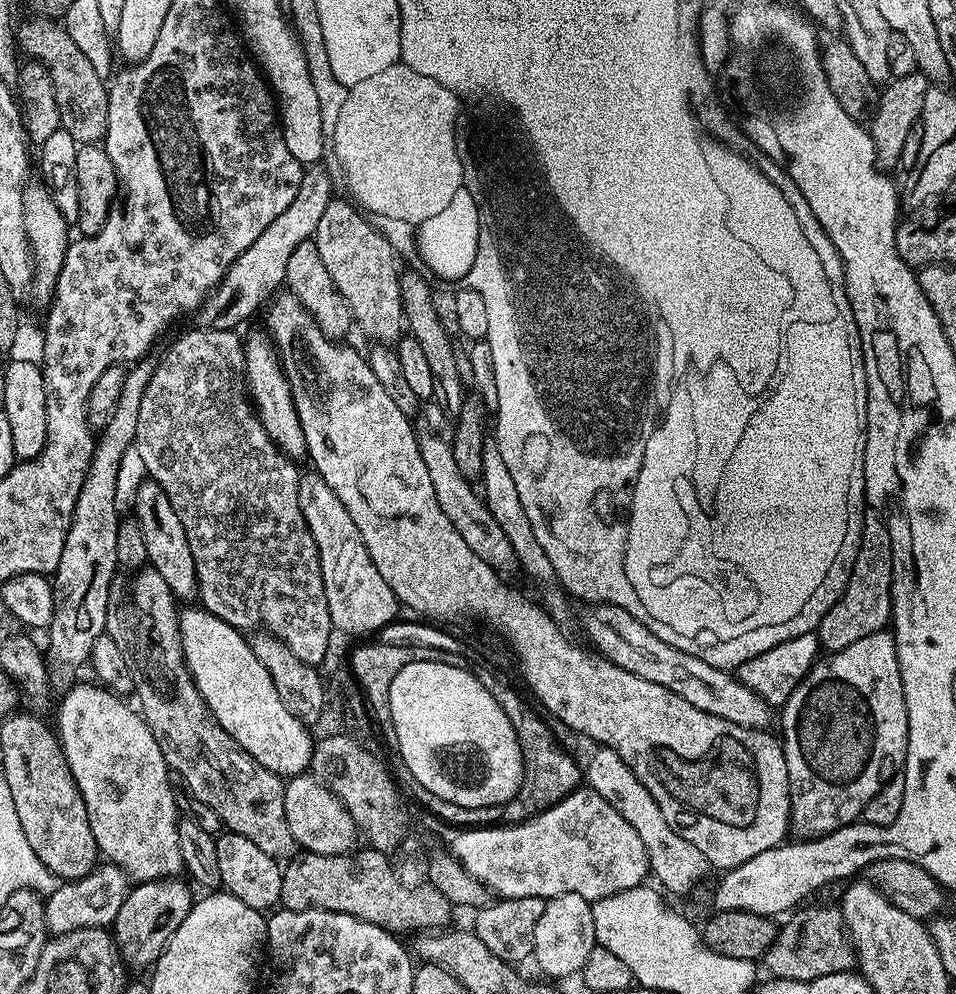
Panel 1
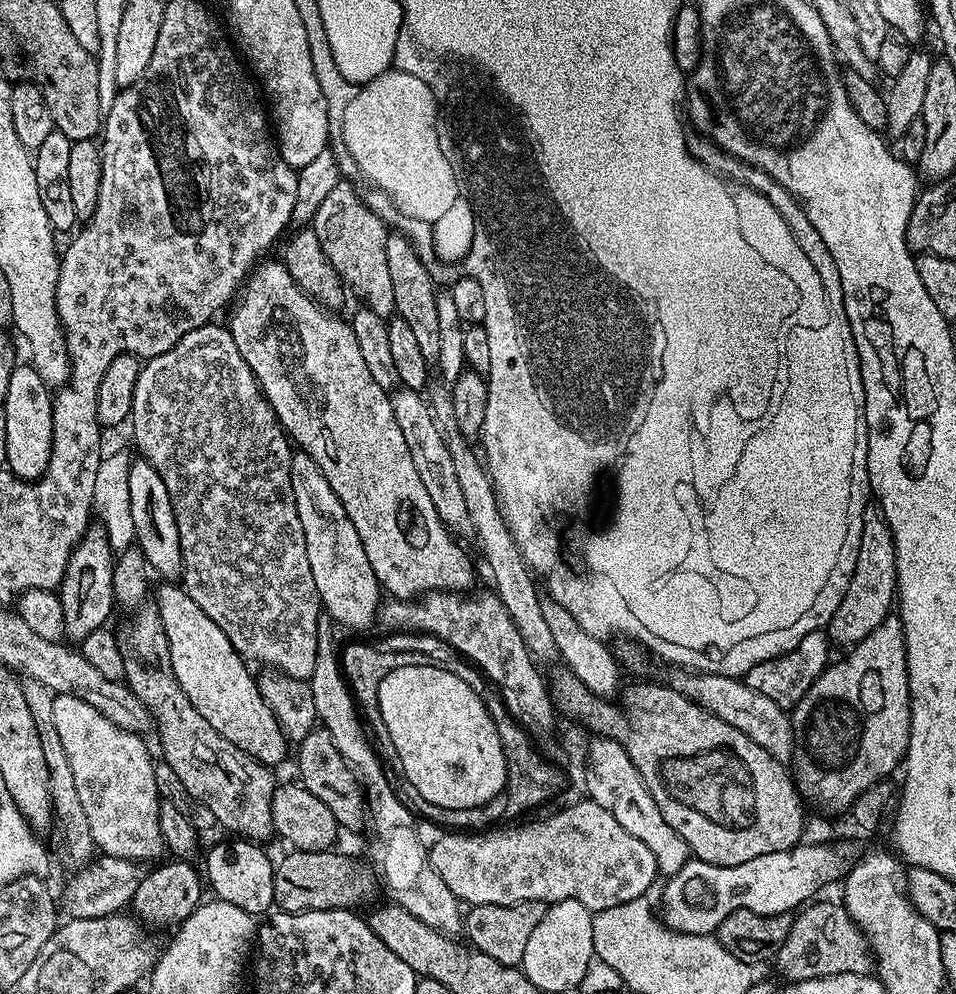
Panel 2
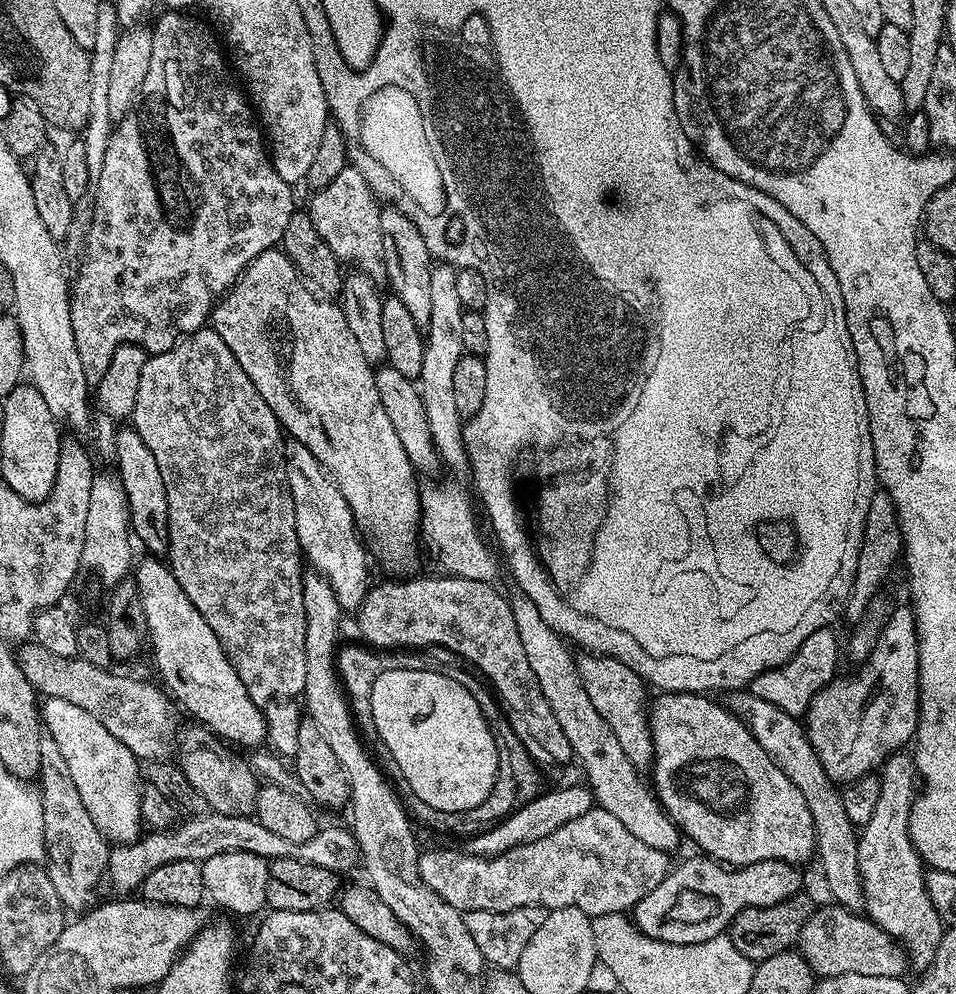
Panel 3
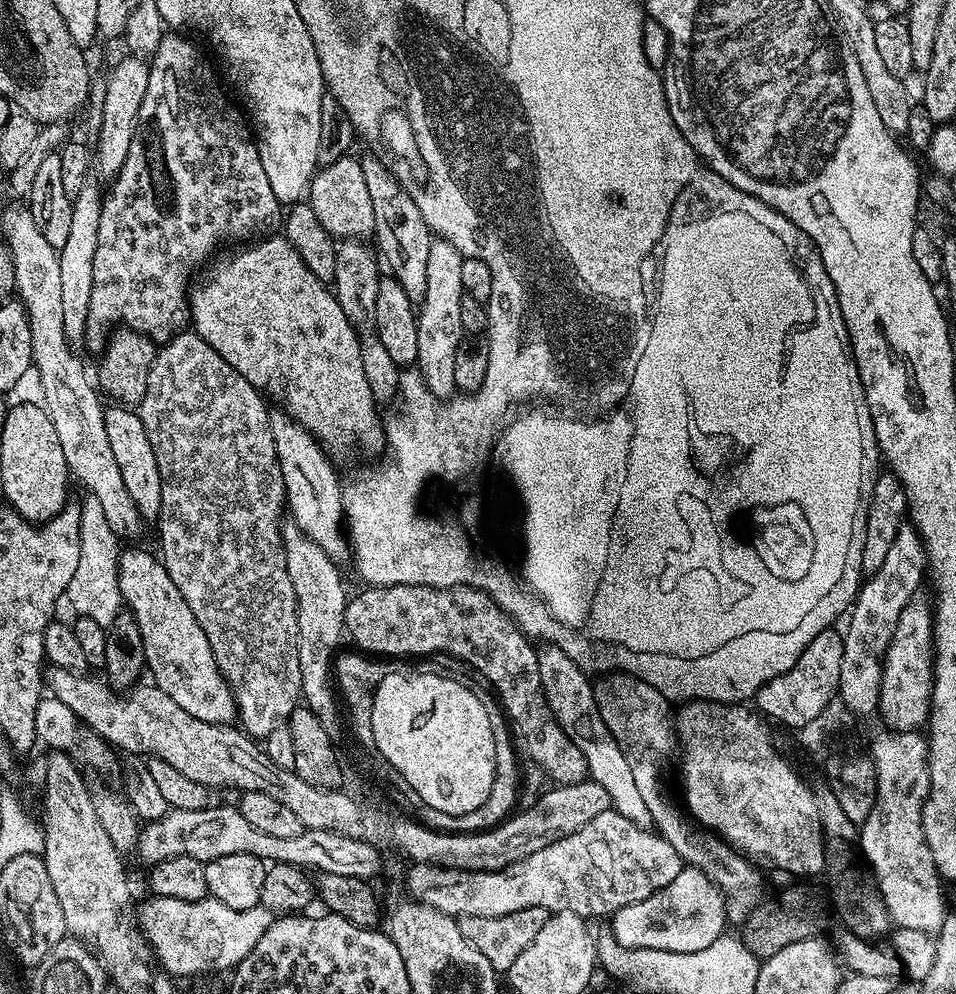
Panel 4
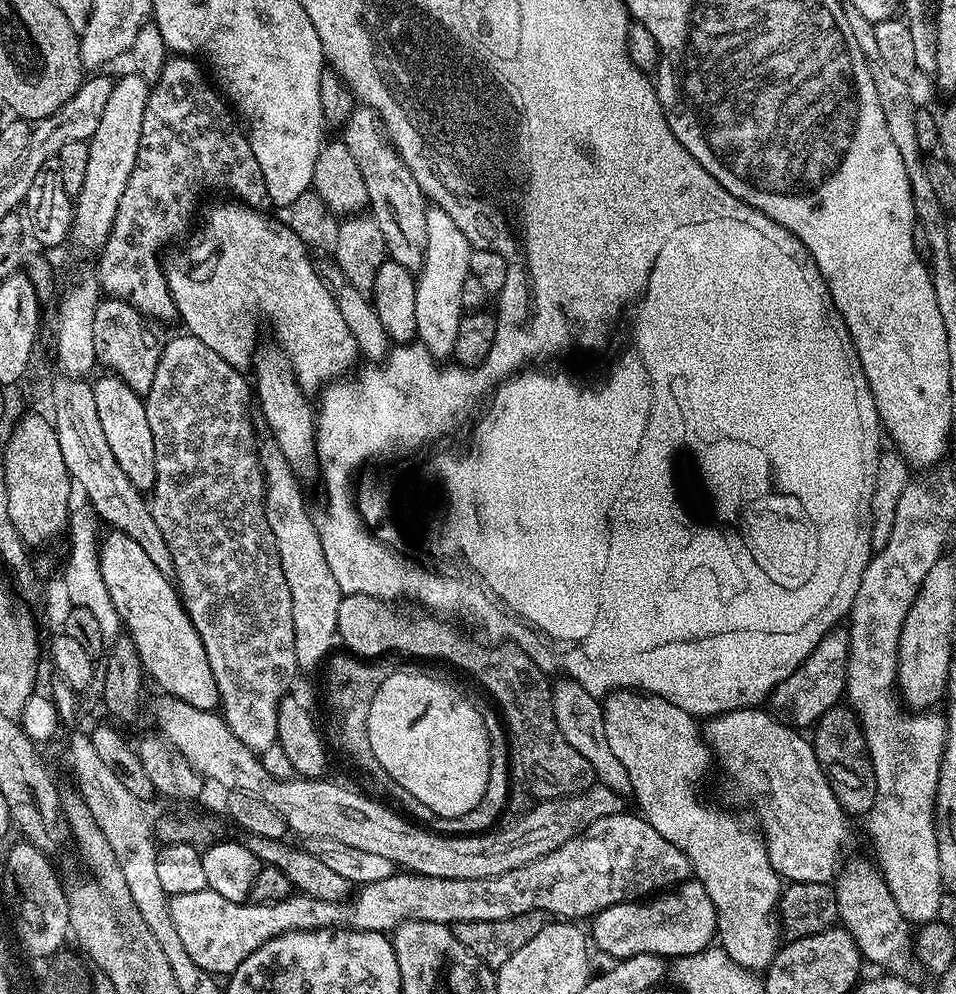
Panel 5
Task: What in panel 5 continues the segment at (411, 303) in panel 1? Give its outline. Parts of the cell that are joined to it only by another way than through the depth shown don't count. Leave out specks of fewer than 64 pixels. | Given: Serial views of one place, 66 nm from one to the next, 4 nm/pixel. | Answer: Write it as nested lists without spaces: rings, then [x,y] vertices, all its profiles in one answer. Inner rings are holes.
[[[353,107],[343,126],[342,139],[362,173],[362,182],[366,182],[367,207],[374,222],[378,222],[378,230],[382,230],[382,238],[386,238],[388,259],[398,262],[398,266],[419,270],[426,258],[426,214],[430,207],[429,201],[424,201],[425,189],[392,147],[373,108]]]

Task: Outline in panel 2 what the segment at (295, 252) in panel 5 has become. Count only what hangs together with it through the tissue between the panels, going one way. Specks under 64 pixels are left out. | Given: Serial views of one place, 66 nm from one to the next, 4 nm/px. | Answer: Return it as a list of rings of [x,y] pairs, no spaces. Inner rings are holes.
[[[283,262],[264,263],[257,263],[253,267],[242,291],[235,297],[234,303],[231,305],[231,308],[233,307],[232,317],[226,321],[227,330],[234,338],[234,346],[238,346],[238,354],[242,354],[242,358],[246,358],[246,366],[250,366],[254,378],[260,384],[260,389],[264,391],[268,405],[272,407],[273,414],[279,420],[281,428],[290,437],[291,443],[299,451],[308,452],[310,458],[314,458],[318,470],[322,470],[326,482],[330,482],[330,490],[334,490],[334,494],[338,494],[338,502],[342,502],[346,514],[350,514],[350,522],[354,522],[354,530],[358,530],[358,538],[362,538],[366,558],[370,558],[370,566],[378,578],[381,589],[389,597],[398,600],[410,600],[433,590],[463,592],[471,589],[475,585],[472,583],[476,580],[472,560],[464,553],[463,546],[454,540],[456,538],[453,533],[440,521],[438,510],[434,510],[434,502],[430,502],[430,493],[426,491],[426,486],[422,486],[422,478],[414,467],[414,458],[410,458],[410,449],[406,447],[406,438],[402,438],[402,430],[394,418],[391,395],[385,388],[378,386],[378,382],[374,382],[374,377],[370,374],[366,362],[362,359],[362,354],[358,351],[358,342],[354,342],[354,330],[351,323],[347,319],[339,320],[336,317],[339,315],[333,314],[329,309],[317,304],[311,296],[307,296],[294,282],[294,278],[290,278]]]

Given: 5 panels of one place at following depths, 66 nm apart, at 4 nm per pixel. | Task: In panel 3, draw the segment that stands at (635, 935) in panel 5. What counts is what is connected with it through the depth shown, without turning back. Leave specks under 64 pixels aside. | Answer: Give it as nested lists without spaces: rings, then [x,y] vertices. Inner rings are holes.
[[[703,854],[695,855],[677,868],[675,865],[646,898],[636,903],[634,923],[642,935],[674,944],[706,942],[725,935],[728,925],[743,908],[774,906],[801,891],[801,869],[781,860],[731,868]]]

